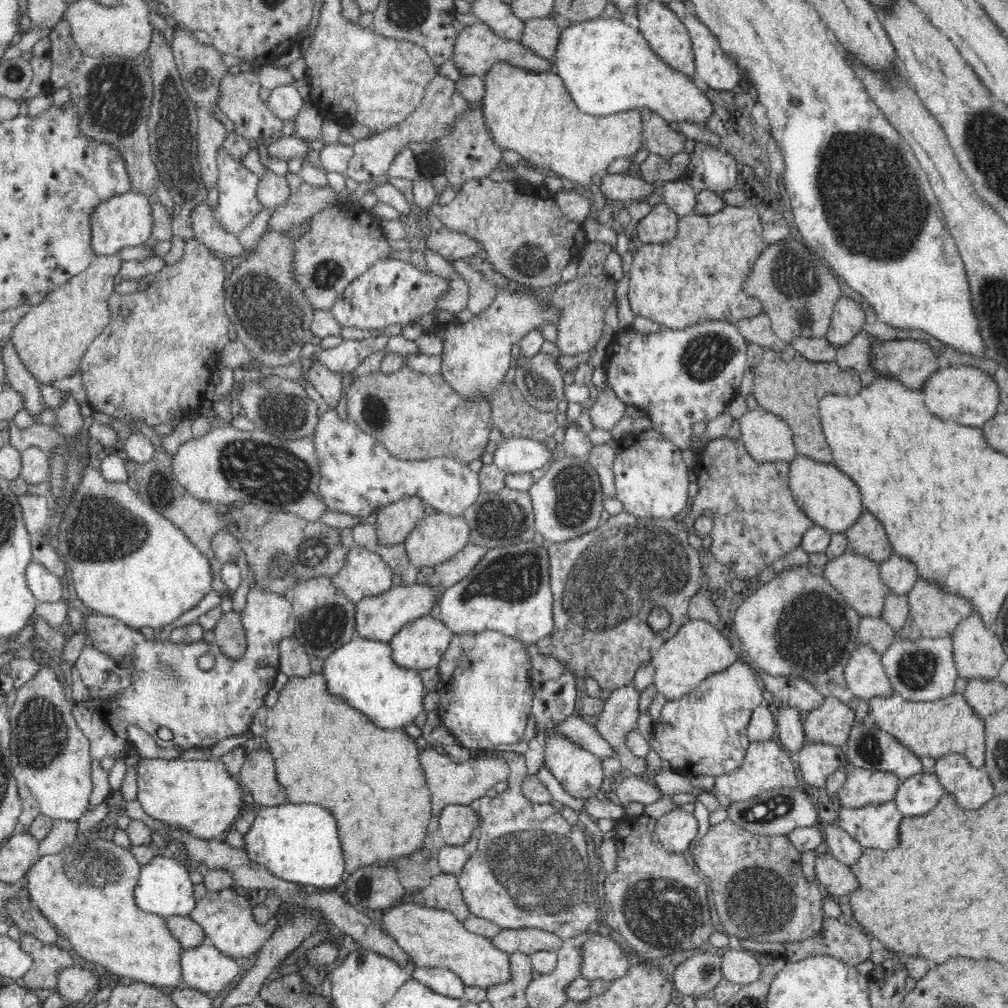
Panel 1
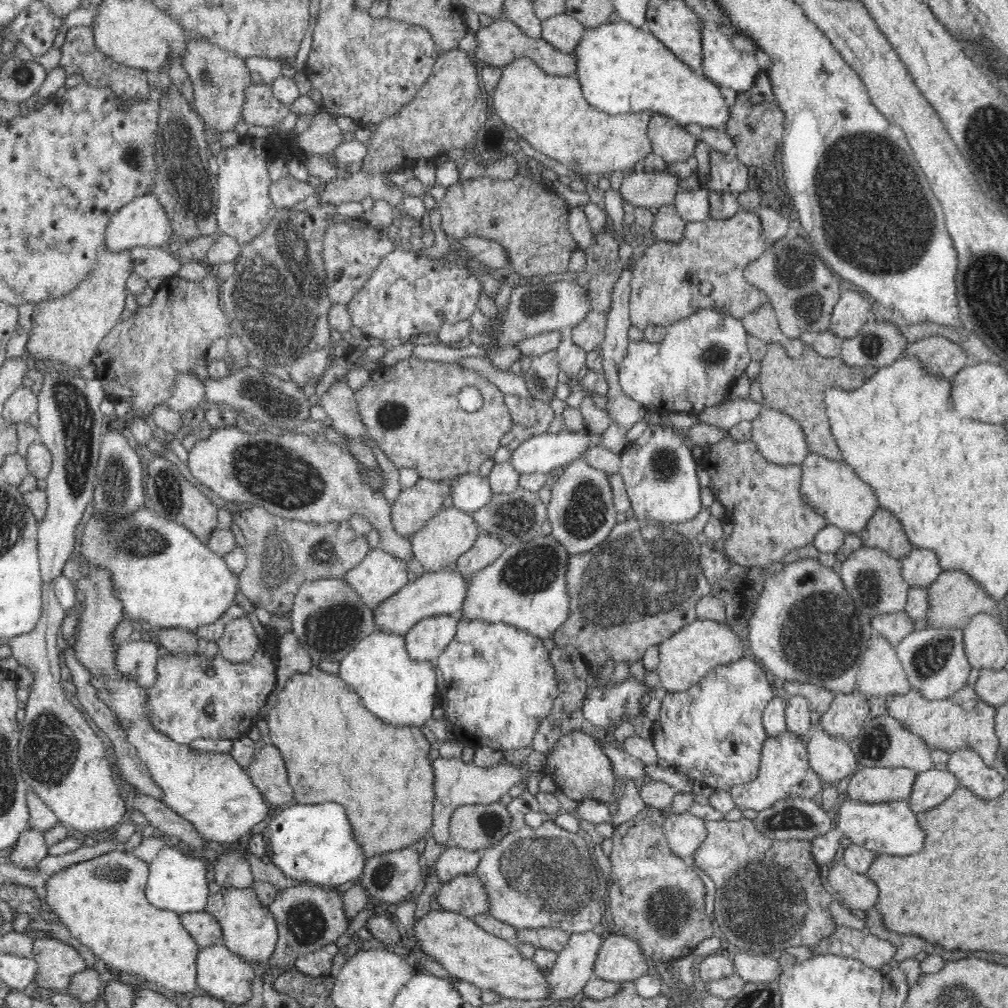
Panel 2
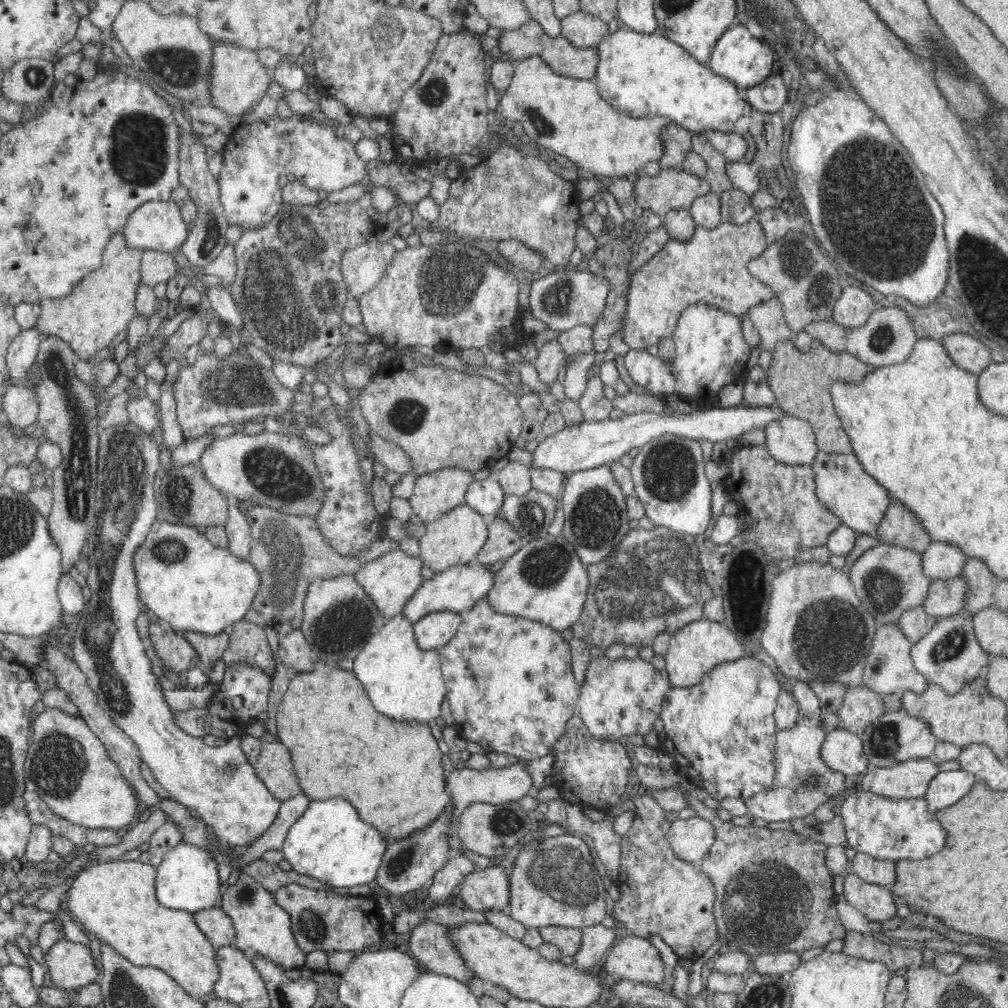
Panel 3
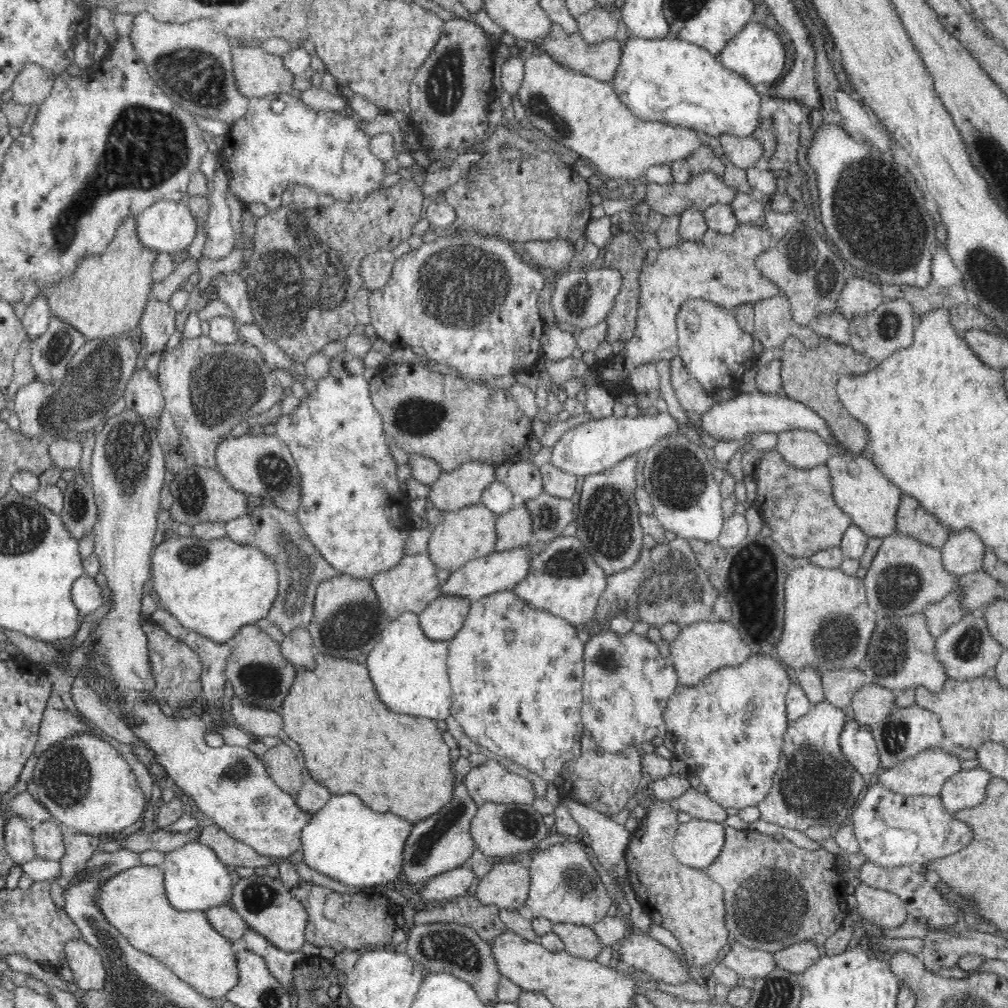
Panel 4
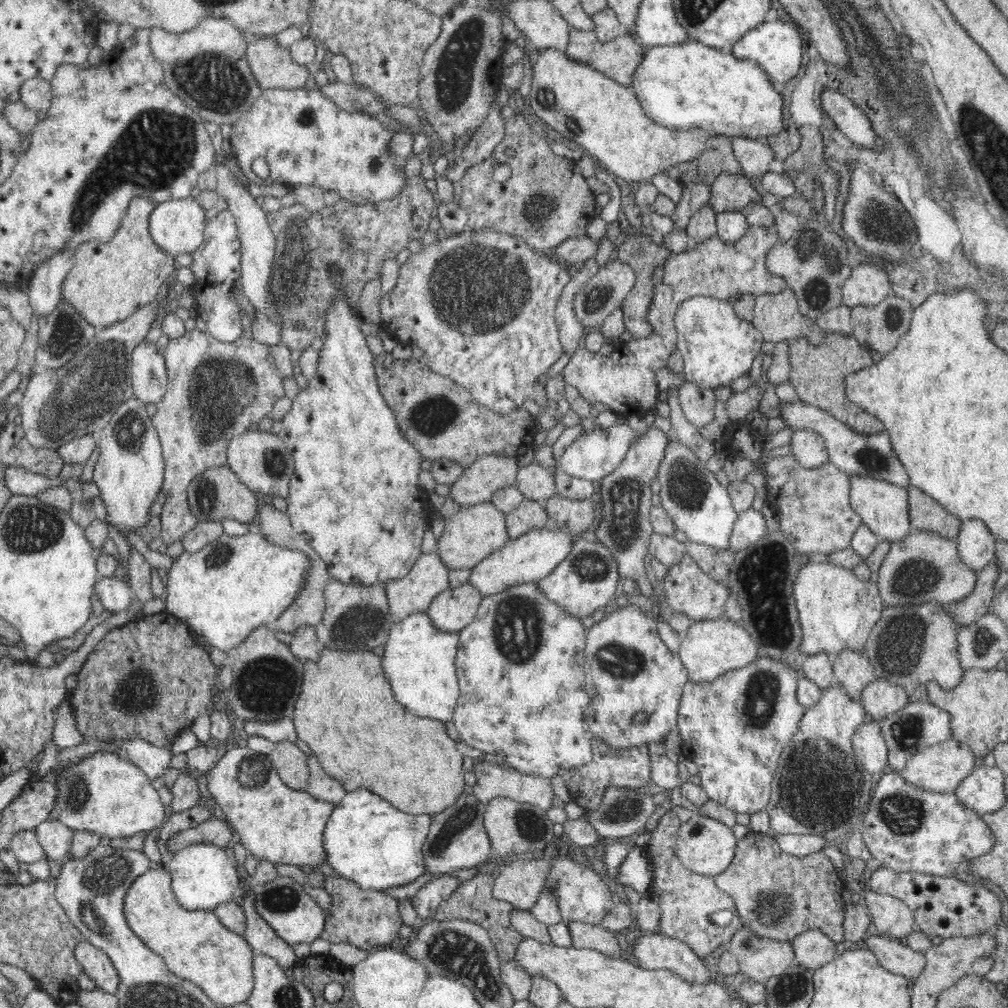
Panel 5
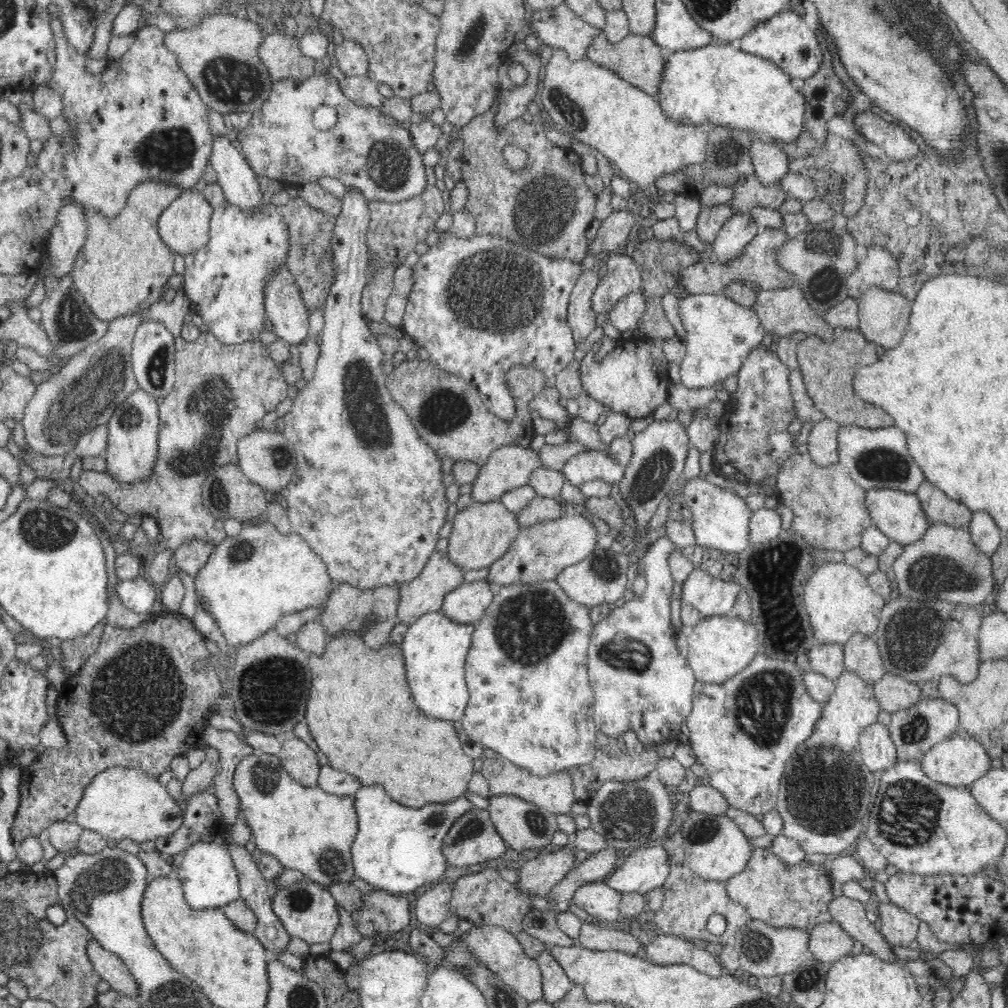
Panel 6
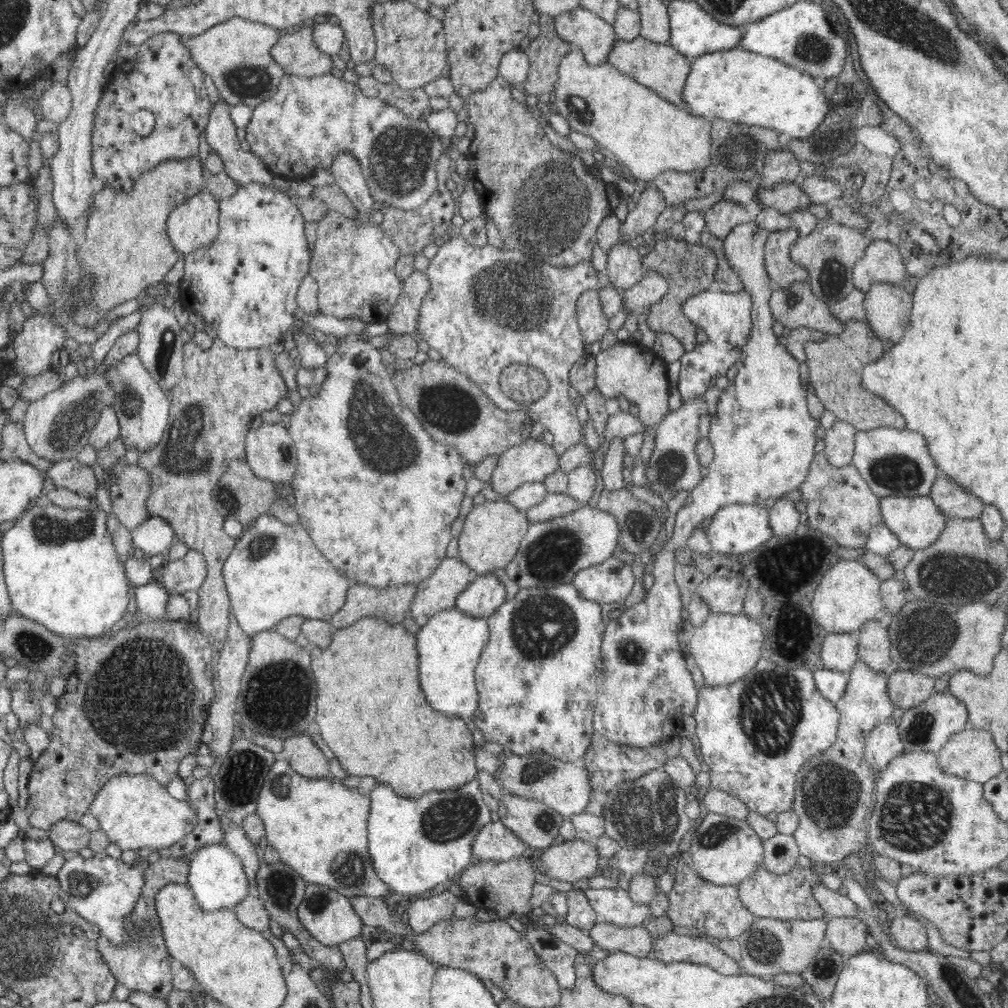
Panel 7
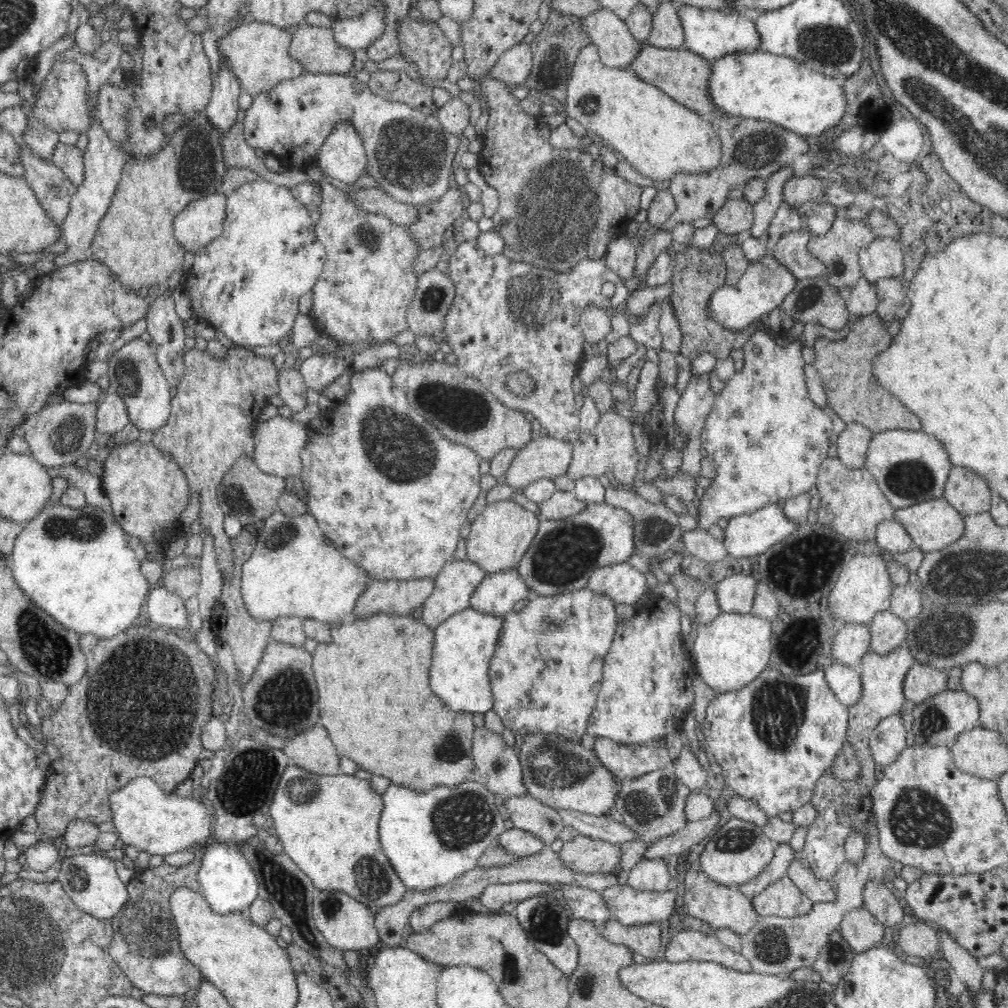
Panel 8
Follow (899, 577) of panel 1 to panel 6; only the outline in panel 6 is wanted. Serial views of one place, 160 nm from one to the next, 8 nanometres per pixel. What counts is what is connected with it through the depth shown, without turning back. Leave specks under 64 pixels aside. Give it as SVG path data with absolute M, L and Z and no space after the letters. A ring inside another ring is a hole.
M977 511L972 516L968 526L973 544L981 550L982 554L992 557L1000 547L1005 533L1000 530L988 512Z

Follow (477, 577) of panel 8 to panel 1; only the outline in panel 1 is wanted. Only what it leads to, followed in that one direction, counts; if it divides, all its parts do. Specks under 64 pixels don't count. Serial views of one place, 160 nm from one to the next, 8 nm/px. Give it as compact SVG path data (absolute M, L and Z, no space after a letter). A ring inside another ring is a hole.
M354 546L347 552L346 564L330 581L353 603L390 590L393 570L373 549Z

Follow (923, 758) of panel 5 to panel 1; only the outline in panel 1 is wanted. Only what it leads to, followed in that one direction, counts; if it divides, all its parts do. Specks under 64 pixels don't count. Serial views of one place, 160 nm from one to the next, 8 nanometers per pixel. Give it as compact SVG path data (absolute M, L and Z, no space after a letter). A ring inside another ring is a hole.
M849 767L833 800L842 807L863 807L894 801L901 781L896 773Z

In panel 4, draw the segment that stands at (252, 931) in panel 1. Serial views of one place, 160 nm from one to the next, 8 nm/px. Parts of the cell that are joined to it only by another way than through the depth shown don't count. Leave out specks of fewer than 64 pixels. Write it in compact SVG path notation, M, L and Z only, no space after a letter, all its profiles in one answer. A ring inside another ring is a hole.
M255 874L236 878L228 904L246 921L247 928L264 936L274 947L286 953L301 950L305 941L304 928L308 922L308 913L280 879Z

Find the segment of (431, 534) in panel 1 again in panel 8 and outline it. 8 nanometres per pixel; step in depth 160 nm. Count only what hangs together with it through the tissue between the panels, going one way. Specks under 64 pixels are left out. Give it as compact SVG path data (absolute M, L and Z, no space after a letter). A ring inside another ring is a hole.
M499 501L484 510L484 522L490 526L490 532L510 532L510 534L484 534L484 526L478 526L478 517L471 524L471 532L466 538L467 558L475 562L486 574L516 568L522 557L530 549L536 534L540 519L511 501Z

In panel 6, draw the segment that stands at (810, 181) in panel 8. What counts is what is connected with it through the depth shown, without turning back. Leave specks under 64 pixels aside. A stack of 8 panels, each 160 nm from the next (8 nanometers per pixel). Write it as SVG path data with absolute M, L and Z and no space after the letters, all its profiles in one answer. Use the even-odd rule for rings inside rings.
M755 174L738 178L730 186L734 189L734 196L729 204L735 214L749 214L756 207L778 209L790 197L776 185L765 185Z

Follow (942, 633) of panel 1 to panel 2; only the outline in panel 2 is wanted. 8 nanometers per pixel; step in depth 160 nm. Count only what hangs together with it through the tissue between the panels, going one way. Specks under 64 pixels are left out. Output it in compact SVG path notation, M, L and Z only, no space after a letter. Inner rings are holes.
M943 570L928 587L927 628L964 628L979 613L998 615L1000 602L984 591L980 583L959 570Z

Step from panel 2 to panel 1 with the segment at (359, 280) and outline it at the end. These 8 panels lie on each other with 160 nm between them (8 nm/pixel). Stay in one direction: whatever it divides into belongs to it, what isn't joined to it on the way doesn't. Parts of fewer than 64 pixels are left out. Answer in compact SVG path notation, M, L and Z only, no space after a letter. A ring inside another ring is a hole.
M340 201L324 210L318 210L302 226L292 230L294 276L298 278L299 286L302 286L302 293L306 293L306 300L310 301L311 308L332 308L344 289L374 262L384 258L390 244L381 231L380 222L380 217L372 217L367 210L356 204L344 204Z

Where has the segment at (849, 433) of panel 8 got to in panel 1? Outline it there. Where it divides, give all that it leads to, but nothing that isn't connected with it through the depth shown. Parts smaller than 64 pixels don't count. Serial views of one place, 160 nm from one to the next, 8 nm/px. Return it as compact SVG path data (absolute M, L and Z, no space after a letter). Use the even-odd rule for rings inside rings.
M757 408L746 411L737 420L741 430L740 441L758 462L790 463L796 458L793 432L780 416Z

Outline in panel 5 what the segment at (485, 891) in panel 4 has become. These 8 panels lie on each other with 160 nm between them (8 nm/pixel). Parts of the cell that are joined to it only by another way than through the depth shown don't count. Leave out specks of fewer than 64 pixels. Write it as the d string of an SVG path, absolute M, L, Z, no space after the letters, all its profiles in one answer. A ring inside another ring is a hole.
M510 858L501 864L500 873L494 878L492 895L498 900L510 901L516 909L530 909L540 898L550 870L552 865L547 859Z

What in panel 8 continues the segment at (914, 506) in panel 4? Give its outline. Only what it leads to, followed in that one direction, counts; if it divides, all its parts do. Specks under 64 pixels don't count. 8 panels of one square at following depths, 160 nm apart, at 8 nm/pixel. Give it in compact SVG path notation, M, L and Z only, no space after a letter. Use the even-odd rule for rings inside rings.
M958 465L951 467L944 498L964 518L974 513L989 512L992 496L987 481L976 472Z

